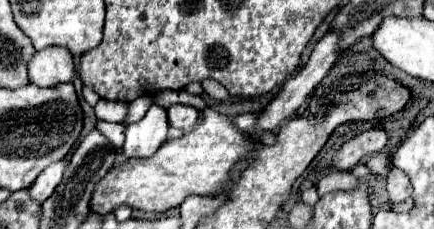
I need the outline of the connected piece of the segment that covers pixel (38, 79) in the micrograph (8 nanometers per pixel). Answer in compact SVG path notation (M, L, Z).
M45 47L29 61L29 79L39 87L53 87L73 81L75 61L65 47Z

